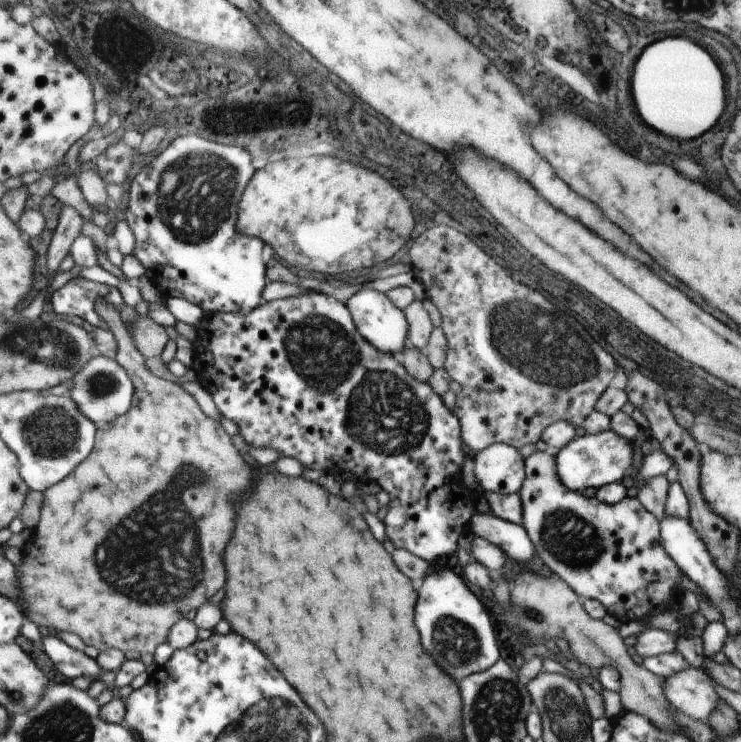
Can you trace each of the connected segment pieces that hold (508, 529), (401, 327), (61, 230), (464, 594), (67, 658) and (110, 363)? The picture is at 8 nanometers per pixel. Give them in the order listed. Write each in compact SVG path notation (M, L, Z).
M474 514L470 525L475 537L487 539L498 546L506 557L518 565L522 564L522 569L534 559L537 550L522 525L507 522L494 514Z
M368 288L361 289L348 298L345 306L352 316L354 324L362 339L365 339L373 348L383 354L399 356L404 351L406 340L409 338L408 324L404 312L398 310L396 304L388 298L386 293L380 293Z
M66 206L61 215L59 227L55 232L51 247L49 248L49 280L59 273L62 262L71 255L71 251L77 247L84 232L86 220L82 214L72 206Z
M435 569L421 581L418 594L418 630L422 630L422 646L426 652L450 674L456 682L464 676L482 673L492 664L498 663L500 652L496 644L496 634L480 600L466 588L460 576L452 570Z
M56 636L43 637L45 652L54 662L56 668L68 678L91 676L92 682L98 679L110 682L115 673L106 672L97 658L91 658L84 651L72 648L61 638Z
M96 353L93 360L88 362L69 383L73 385L69 393L73 400L82 413L98 426L117 421L118 418L129 414L133 408L136 384L133 376L117 359Z

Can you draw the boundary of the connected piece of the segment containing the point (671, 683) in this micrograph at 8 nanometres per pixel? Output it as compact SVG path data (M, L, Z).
M689 667L666 680L665 694L674 708L694 720L708 724L721 700L713 680L695 667Z

